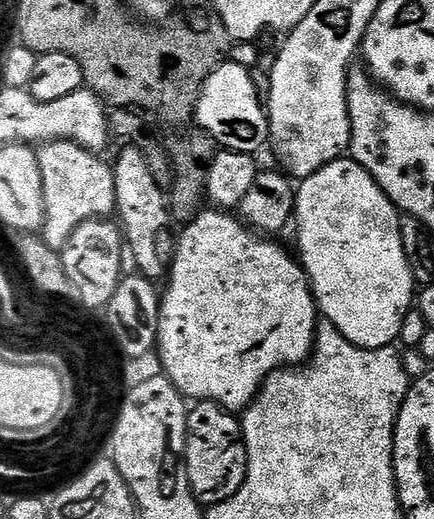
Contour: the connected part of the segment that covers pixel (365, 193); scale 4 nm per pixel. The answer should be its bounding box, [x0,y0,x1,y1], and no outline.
[293,158,417,348]

